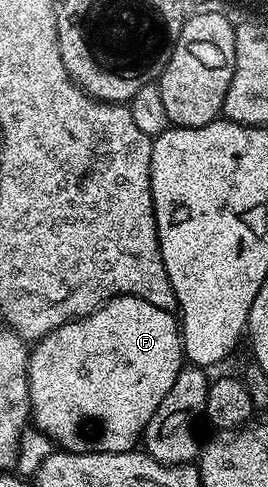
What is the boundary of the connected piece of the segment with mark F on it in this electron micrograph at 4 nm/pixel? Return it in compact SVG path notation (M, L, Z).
M113 296L105 304L93 307L87 316L81 316L68 324L58 326L50 334L31 345L28 354L28 385L30 386L31 419L36 420L35 427L47 434L53 445L70 452L130 452L141 443L150 418L154 418L154 410L162 406L162 398L166 398L166 390L174 386L174 378L178 378L181 368L185 367L186 357L182 343L182 328L177 317L169 309L159 308L137 296Z

